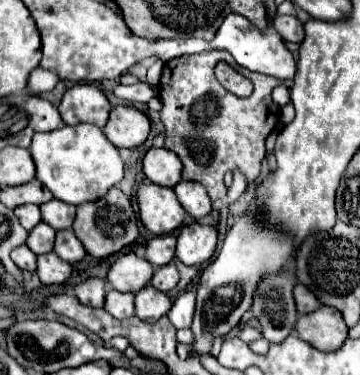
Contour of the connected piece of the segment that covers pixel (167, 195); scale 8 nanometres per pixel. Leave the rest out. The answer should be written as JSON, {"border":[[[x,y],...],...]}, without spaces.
{"border":[[[139,184],[137,206],[143,226],[157,236],[173,234],[185,218],[185,210],[175,192],[157,184]]]}

